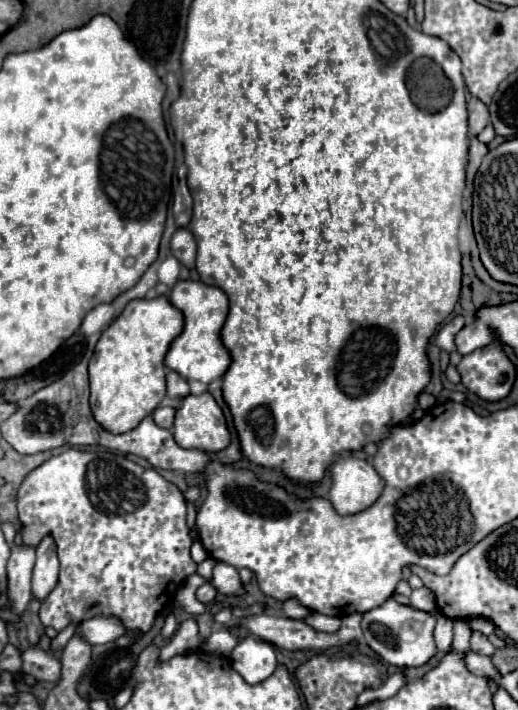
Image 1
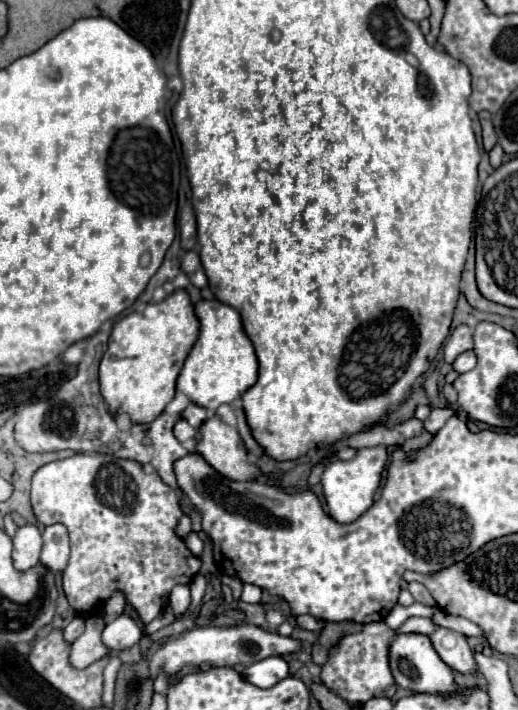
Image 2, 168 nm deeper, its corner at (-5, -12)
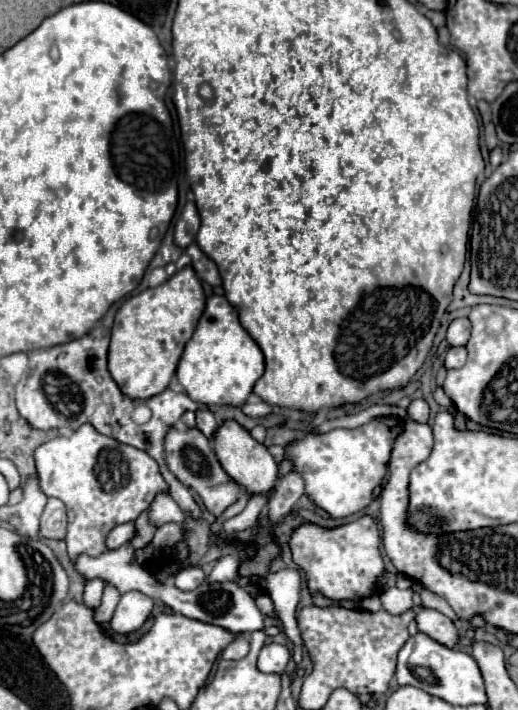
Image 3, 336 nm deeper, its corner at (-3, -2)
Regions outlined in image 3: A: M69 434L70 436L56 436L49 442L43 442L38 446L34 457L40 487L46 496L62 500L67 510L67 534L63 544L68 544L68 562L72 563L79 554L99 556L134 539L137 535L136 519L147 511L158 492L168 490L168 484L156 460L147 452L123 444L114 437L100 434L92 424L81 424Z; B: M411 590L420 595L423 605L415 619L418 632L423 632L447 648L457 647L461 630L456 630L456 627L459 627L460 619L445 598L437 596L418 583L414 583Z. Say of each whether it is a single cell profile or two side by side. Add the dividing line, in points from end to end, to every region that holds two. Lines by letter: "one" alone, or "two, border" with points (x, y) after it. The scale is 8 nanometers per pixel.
A: two, border (134, 521), (126, 521), (116, 525), (105, 536), (105, 546), (108, 550)
B: two, border (423, 607), (440, 611), (457, 624)

